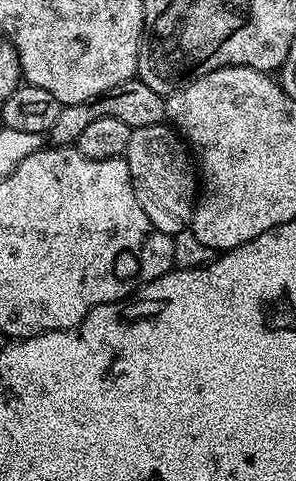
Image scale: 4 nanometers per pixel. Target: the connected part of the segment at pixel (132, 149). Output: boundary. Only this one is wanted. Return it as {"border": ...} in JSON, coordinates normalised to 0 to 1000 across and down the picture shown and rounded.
{"border":[[[574,260],[456,264],[422,324],[432,360],[446,360],[446,393],[473,435],[500,443],[500,459],[568,491],[632,478],[655,457],[655,426],[676,397],[662,339],[605,274]]]}

